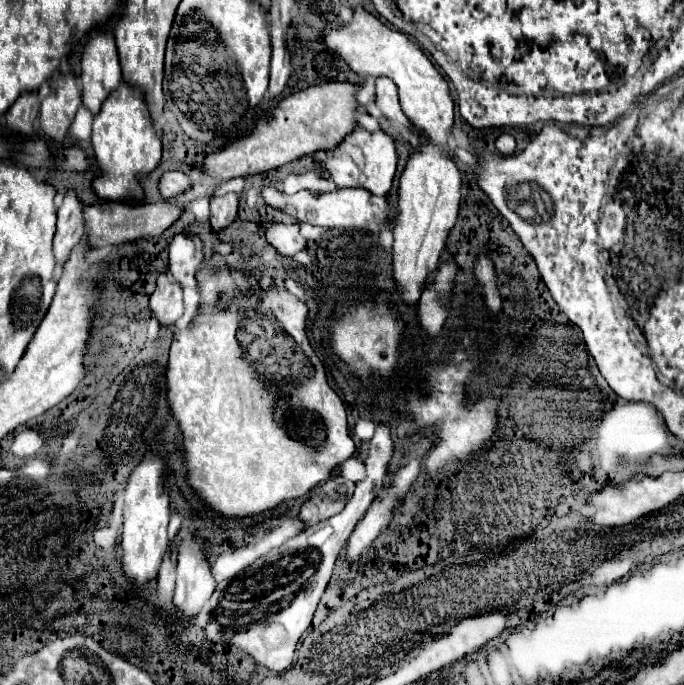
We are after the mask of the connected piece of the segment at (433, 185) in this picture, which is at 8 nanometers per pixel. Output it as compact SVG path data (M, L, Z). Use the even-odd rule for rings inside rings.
M364 8L354 10L354 20L350 24L340 26L338 30L326 30L324 42L330 50L338 52L356 74L360 74L364 78L366 76L372 76L372 78L388 76L388 78L394 80L394 84L398 86L402 112L408 116L412 128L418 132L414 136L422 142L418 148L410 150L406 168L400 176L400 188L398 188L400 214L398 214L398 222L394 226L394 246L392 246L392 268L394 268L396 290L400 294L400 300L406 306L416 306L418 296L424 290L426 278L438 266L440 250L444 248L446 236L456 222L458 206L460 206L462 172L458 170L454 160L448 156L448 134L454 126L454 98L452 98L452 92L448 88L446 78L440 74L440 70L432 64L432 60L424 54L424 50L416 42L412 42L404 32L398 32L398 30L392 30L392 28L384 26L376 16L372 16Z

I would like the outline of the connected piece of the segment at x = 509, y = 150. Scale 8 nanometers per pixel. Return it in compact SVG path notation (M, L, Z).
M502 134L498 140L496 140L496 148L498 152L503 156L511 156L516 152L516 140L512 134Z

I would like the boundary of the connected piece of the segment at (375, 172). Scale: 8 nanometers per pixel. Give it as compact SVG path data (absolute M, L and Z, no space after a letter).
M358 126L352 134L348 134L336 150L332 150L330 158L326 160L324 168L330 174L330 178L344 188L366 188L374 196L386 196L392 188L392 180L396 174L396 146L394 140L380 132L368 132L362 126Z

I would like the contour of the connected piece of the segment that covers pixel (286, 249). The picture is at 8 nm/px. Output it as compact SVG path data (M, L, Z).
M274 222L266 228L268 242L284 256L292 258L300 250L306 248L306 240L298 232L296 222Z

